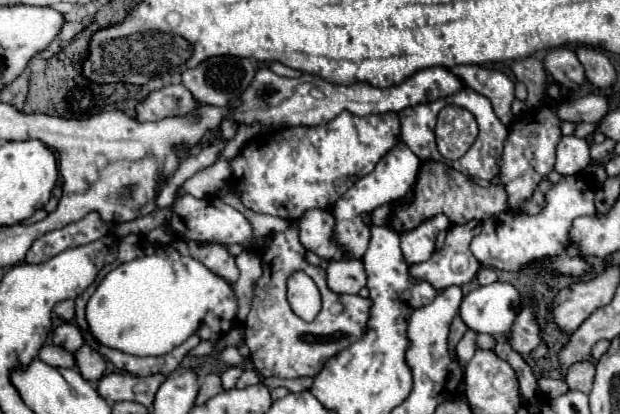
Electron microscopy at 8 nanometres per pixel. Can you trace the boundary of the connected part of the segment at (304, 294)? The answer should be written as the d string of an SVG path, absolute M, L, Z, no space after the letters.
M294 272L286 284L288 304L304 322L312 322L320 310L320 292L314 280L302 272Z

